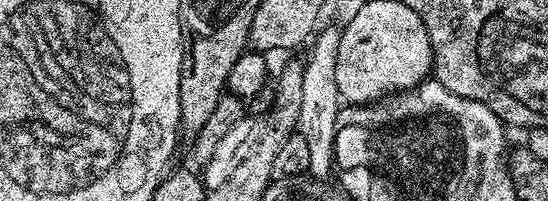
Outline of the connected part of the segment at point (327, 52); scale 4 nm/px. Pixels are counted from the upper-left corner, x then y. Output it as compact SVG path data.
M321 27L315 33L310 47L307 49L308 61L303 61L304 70L302 82L302 106L298 110L295 131L306 138L306 146L310 150L310 166L307 175L313 180L327 181L328 175L333 175L336 155L334 142L336 141L336 123L342 107L338 94L338 82L334 82L334 66L338 63L338 42L340 41L340 28Z

